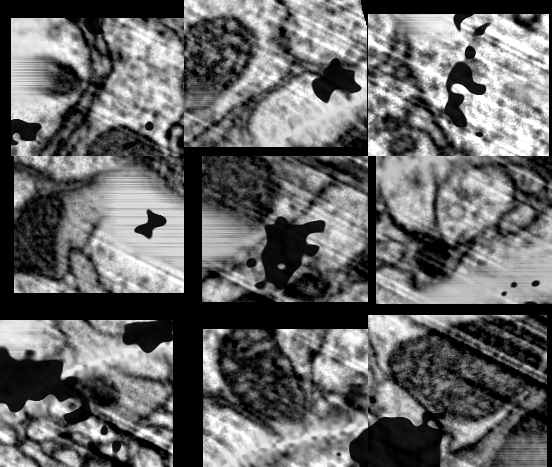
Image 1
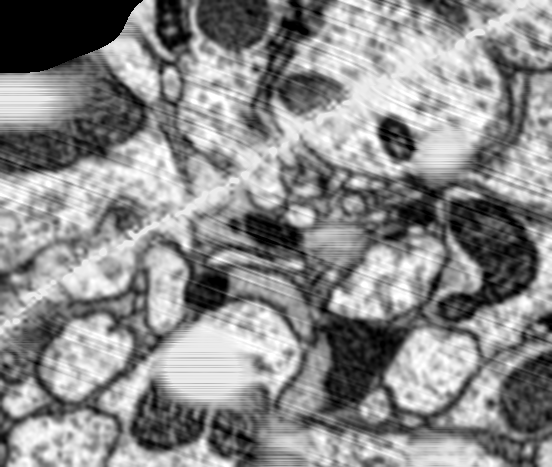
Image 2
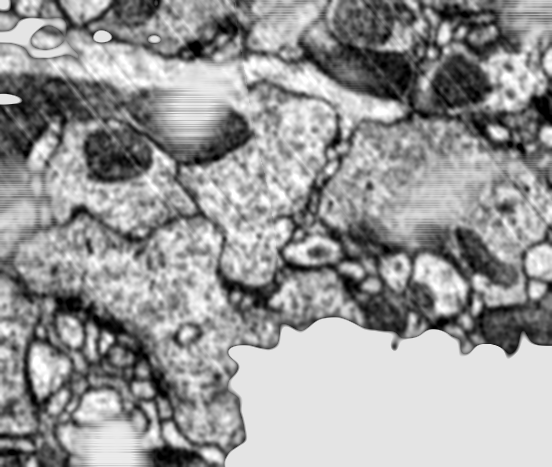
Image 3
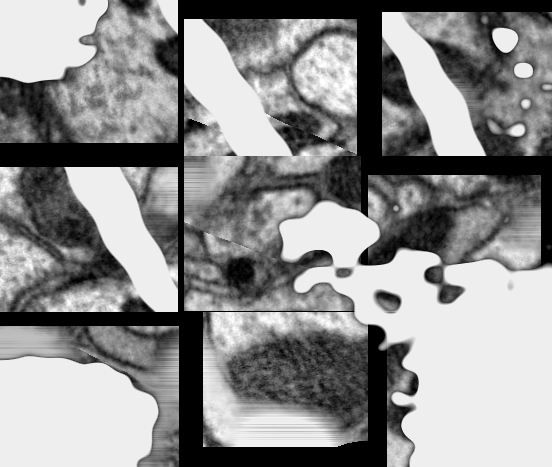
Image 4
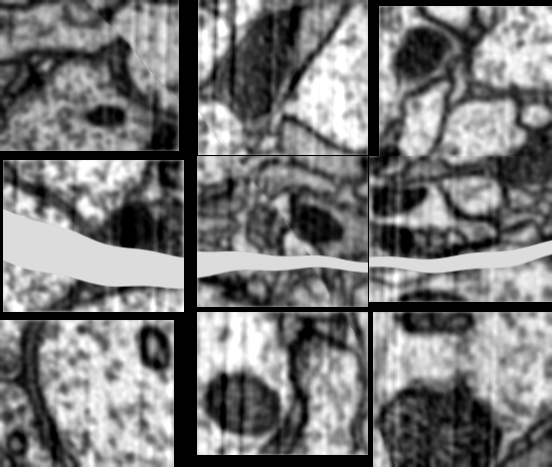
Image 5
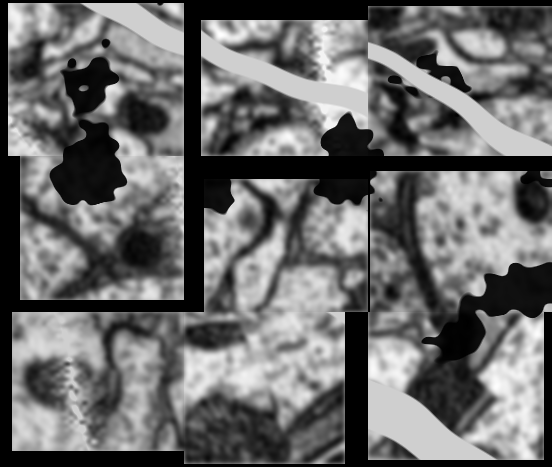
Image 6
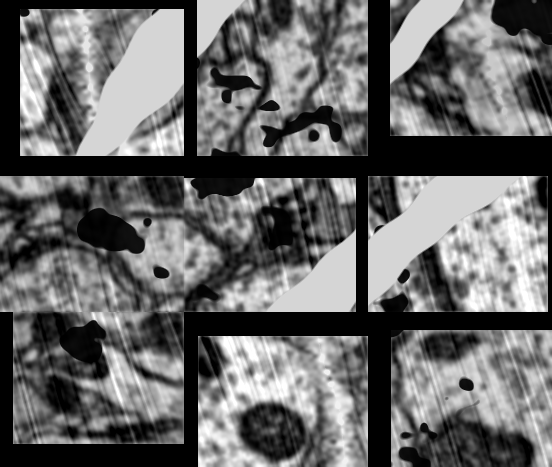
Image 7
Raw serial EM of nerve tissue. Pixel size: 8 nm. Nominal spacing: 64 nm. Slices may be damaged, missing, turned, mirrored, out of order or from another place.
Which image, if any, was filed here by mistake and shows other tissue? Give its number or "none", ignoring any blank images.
3

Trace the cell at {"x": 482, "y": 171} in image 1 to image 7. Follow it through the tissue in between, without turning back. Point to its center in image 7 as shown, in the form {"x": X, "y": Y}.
{"x": 163, "y": 362}

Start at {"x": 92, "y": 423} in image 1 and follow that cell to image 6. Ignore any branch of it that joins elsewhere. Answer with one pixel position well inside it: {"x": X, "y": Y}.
{"x": 129, "y": 152}

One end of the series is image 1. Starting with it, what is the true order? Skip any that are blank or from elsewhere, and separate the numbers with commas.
1, 2, 4, 5, 6, 7

